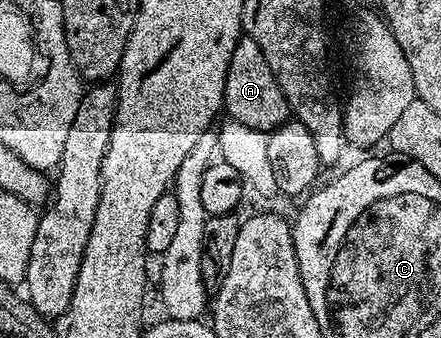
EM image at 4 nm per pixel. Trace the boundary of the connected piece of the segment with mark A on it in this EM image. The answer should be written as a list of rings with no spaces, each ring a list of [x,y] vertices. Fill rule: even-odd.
[[[240,37],[237,48],[233,48],[233,56],[229,60],[229,72],[225,76],[223,110],[228,119],[264,132],[275,130],[288,121],[289,107],[285,96],[269,64],[265,64],[265,56],[257,48],[255,41],[249,37]]]

